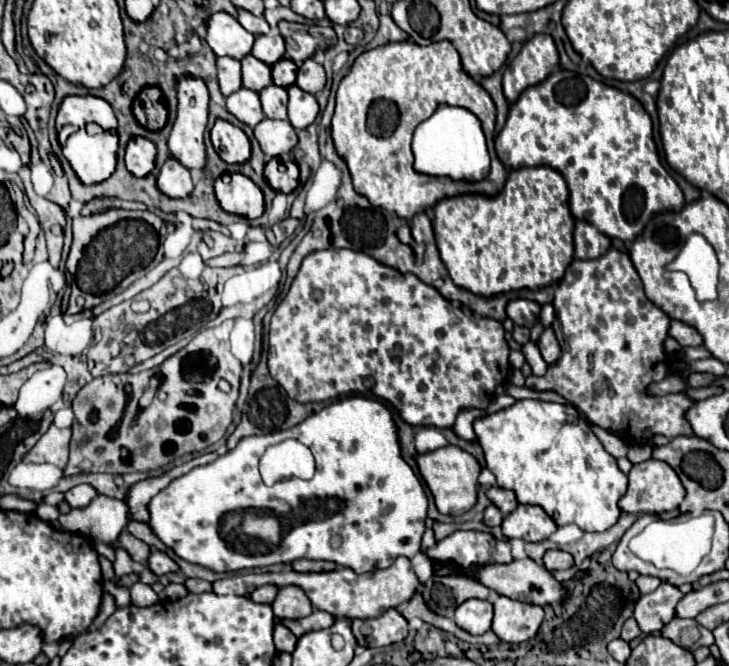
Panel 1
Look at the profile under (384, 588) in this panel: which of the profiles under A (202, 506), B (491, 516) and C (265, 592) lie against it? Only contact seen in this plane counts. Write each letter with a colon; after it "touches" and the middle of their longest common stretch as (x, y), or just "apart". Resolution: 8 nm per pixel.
A: touches (376, 568)
B: apart
C: touches (263, 585)

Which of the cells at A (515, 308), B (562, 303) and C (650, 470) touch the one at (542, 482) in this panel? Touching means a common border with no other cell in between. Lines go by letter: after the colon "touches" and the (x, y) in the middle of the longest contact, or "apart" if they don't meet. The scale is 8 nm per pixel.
A: apart
B: touches (580, 413)
C: touches (624, 494)

